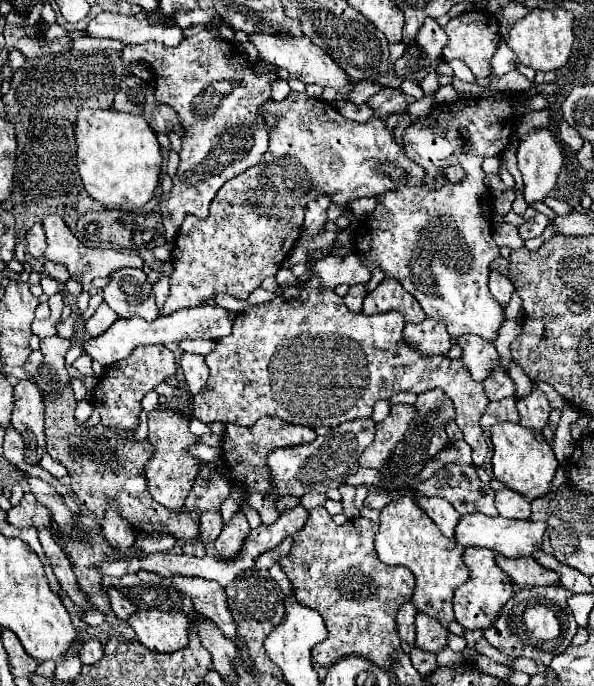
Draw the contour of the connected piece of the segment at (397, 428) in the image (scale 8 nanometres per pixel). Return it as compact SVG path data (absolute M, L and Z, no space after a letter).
M402 404L392 406L388 418L376 424L376 436L360 456L360 466L366 466L366 468L386 466L394 446L398 444L398 440L404 438L408 424L412 422L414 416L416 416L414 406L402 406Z

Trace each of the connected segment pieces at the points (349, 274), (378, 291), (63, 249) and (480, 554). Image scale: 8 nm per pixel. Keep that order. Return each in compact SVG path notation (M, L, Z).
M348 252L342 256L326 256L316 262L314 270L310 274L318 276L322 286L336 288L338 284L354 286L354 284L366 284L372 276L366 266L362 266L362 258L358 258L358 252Z
M384 278L364 298L362 312L364 314L380 314L380 312L390 312L390 310L400 312L406 322L414 322L414 324L422 322L426 318L424 310L416 302L416 298L412 298L412 294L408 294L398 280Z
M56 214L46 216L46 218L42 220L42 228L44 228L44 232L46 232L46 242L48 242L48 248L46 248L46 252L44 252L44 258L48 258L48 260L52 260L52 262L64 264L64 266L68 268L68 272L70 272L70 278L72 278L72 280L78 280L78 282L82 282L82 284L92 282L92 280L98 278L98 276L100 276L100 278L110 276L114 270L124 268L124 266L142 268L142 264L144 264L144 260L142 260L140 256L134 256L134 254L124 254L124 252L112 250L112 248L102 250L102 248L88 248L88 246L84 246L84 244L70 232L70 228L64 224L64 220L62 220L60 216L56 216Z
M466 548L462 558L466 562L466 566L470 568L470 578L464 586L460 586L454 592L454 600L452 600L454 618L466 630L490 628L492 622L498 618L498 612L502 610L504 602L514 594L512 580L496 566L496 562L494 562L496 552L490 548Z

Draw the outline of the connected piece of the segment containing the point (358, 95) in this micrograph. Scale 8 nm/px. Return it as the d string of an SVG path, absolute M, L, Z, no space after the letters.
M358 82L352 86L352 92L348 94L352 104L364 104L370 96L374 96L376 92L380 92L384 86L382 84L372 84L372 82Z

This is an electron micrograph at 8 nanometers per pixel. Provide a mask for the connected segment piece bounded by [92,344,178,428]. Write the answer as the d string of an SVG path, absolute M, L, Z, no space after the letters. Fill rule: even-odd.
M162 344L134 348L128 358L110 364L104 370L98 386L94 388L94 400L92 400L94 408L102 416L102 424L114 426L114 428L134 428L134 426L138 426L138 416L140 416L140 410L142 410L140 400L144 398L144 394L150 392L162 380L174 376L176 372L178 372L178 364L176 364L174 354L172 354L172 350L168 350Z

